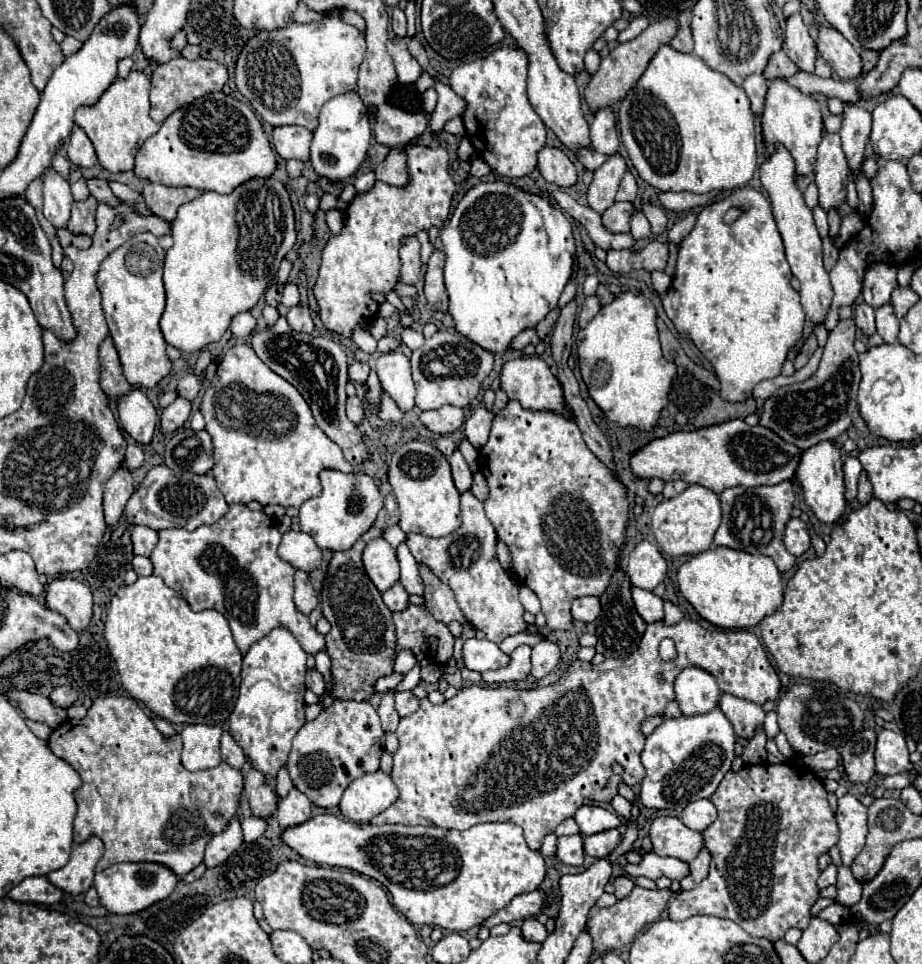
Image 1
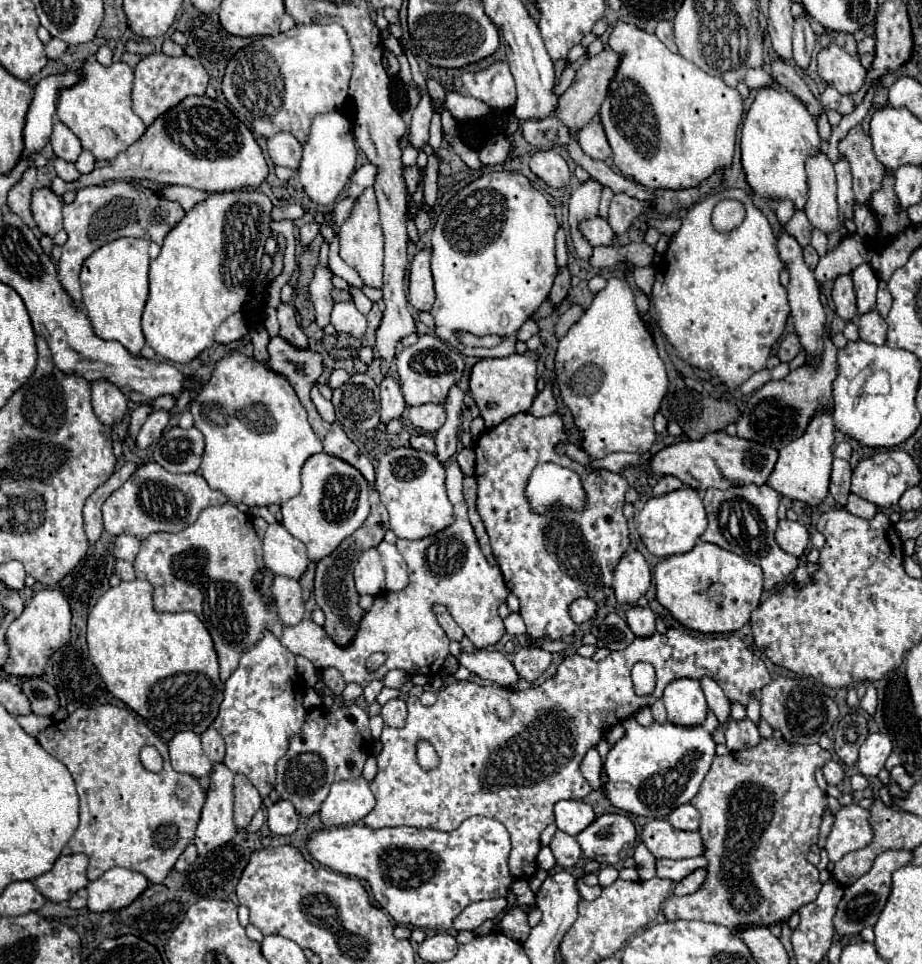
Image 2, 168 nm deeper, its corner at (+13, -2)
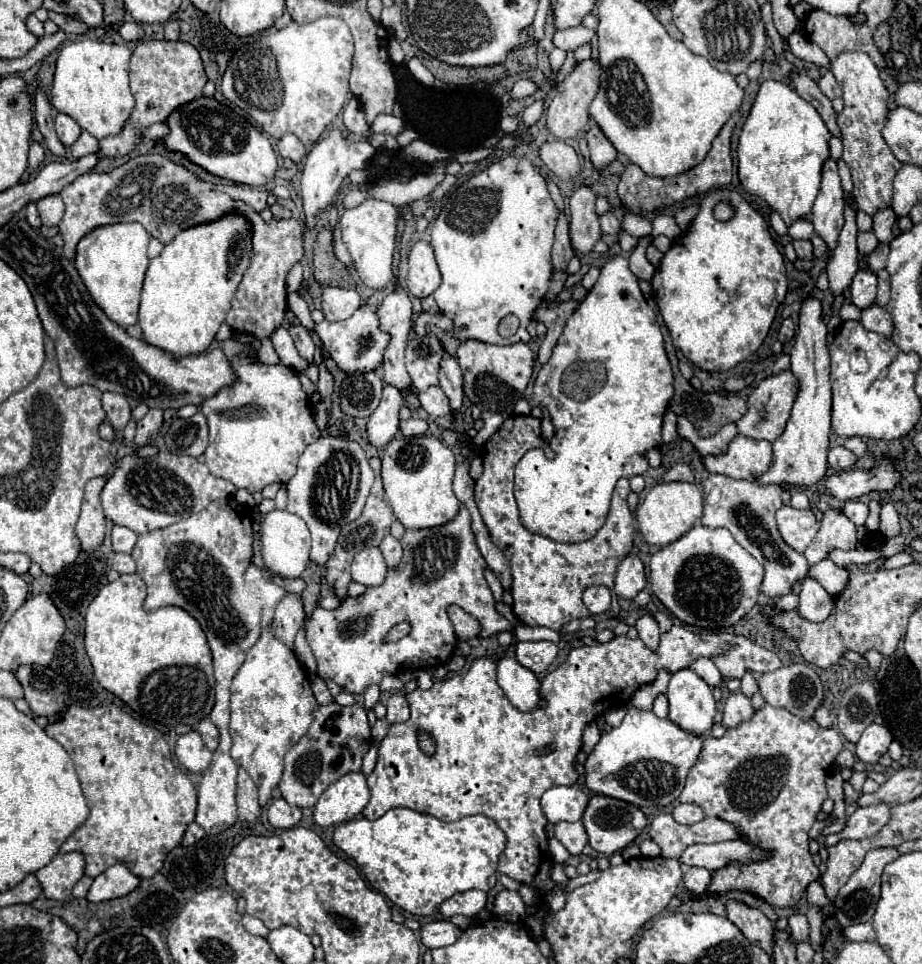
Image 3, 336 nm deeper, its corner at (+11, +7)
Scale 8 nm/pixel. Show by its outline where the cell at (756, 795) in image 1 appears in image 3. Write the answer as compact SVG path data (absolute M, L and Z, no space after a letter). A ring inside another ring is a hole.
M769 704L755 710L751 720L727 728L725 736L703 738L703 750L695 766L691 766L685 788L677 800L701 806L707 816L719 816L727 818L729 822L735 822L735 826L739 826L745 838L755 838L759 846L775 850L775 858L771 858L771 862L755 862L755 866L725 866L723 870L713 872L713 880L707 888L707 894L747 890L765 898L773 906L795 906L801 900L805 888L819 878L819 870L813 864L813 856L807 848L809 830L815 822L821 802L827 798L825 776L835 764L835 758L841 750L843 740L837 730L821 728L813 718L801 720L789 710L773 708Z

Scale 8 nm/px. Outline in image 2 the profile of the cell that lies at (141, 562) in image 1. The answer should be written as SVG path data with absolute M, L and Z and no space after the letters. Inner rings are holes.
M117 561L117 565L115 565L115 571L117 571L117 575L119 575L123 581L133 581L133 579L135 579L133 565L131 565L129 561Z

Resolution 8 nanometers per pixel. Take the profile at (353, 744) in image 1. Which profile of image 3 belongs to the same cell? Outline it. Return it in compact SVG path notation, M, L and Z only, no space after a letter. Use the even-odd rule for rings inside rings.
M337 702L319 706L315 710L315 720L307 734L287 750L285 768L279 782L283 798L297 808L313 806L323 790L349 772L361 770L361 760L371 746L371 728L367 722L367 712L363 706L339 706Z

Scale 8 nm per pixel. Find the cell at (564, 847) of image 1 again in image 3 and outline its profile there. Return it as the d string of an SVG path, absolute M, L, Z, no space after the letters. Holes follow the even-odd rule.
M581 820L577 822L557 822L555 824L555 838L563 842L563 846L571 854L581 854L587 844L587 832Z

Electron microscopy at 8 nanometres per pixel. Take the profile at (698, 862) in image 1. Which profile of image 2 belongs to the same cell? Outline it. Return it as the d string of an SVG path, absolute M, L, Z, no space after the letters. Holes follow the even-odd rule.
M697 869L697 871L693 871L691 875L687 875L685 879L681 879L677 885L675 885L675 889L673 889L673 893L675 895L689 895L689 893L693 893L693 891L697 891L699 887L701 887L701 883L705 881L705 869Z

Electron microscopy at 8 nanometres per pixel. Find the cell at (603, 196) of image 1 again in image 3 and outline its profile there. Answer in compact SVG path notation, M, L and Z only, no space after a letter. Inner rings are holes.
M581 186L569 200L569 210L571 210L569 238L571 238L571 248L579 254L591 252L595 242L601 238L599 220L595 214L595 200L597 200L595 194L587 186Z

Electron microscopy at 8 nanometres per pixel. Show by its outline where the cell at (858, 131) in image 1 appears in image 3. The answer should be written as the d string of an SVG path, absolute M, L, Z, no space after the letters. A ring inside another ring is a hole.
M851 206L845 208L845 226L839 236L839 244L833 250L831 262L827 264L829 288L835 296L839 296L845 288L849 288L851 278L859 270L859 250L857 250L857 226L855 226L855 210Z

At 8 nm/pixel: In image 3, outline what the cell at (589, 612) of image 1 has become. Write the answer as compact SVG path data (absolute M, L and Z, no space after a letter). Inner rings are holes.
M607 586L587 588L583 594L583 602L591 614L603 614L611 606L611 590Z

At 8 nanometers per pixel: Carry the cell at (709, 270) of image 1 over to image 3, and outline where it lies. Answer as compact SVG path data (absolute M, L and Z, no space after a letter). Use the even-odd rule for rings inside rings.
M715 190L709 192L701 202L701 210L691 222L691 228L665 252L665 258L655 272L651 286L675 348L681 350L685 358L689 358L699 370L727 372L743 362L749 354L757 352L757 348L763 344L777 306L785 300L787 274L785 260L777 250L763 216L751 208L739 192ZM719 202L729 202L735 208L735 216L731 220L719 222L713 218L713 208Z

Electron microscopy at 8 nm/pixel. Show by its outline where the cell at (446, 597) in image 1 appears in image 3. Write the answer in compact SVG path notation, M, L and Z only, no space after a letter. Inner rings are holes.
M449 606L447 612L449 612L449 618L453 622L453 628L455 628L455 634L457 634L459 640L469 640L469 638L479 636L481 626L479 626L479 622L471 614L467 614L459 606Z

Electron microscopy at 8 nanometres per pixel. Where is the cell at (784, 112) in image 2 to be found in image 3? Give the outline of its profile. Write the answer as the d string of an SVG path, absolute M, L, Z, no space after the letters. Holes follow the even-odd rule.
M765 80L757 92L749 118L745 120L739 136L739 148L737 148L739 172L737 174L743 190L763 198L771 206L771 210L781 214L787 226L791 226L797 220L811 220L811 206L821 188L821 170L825 160L829 158L829 140L831 140L831 134L825 122L807 100L803 100L791 86L783 82Z

